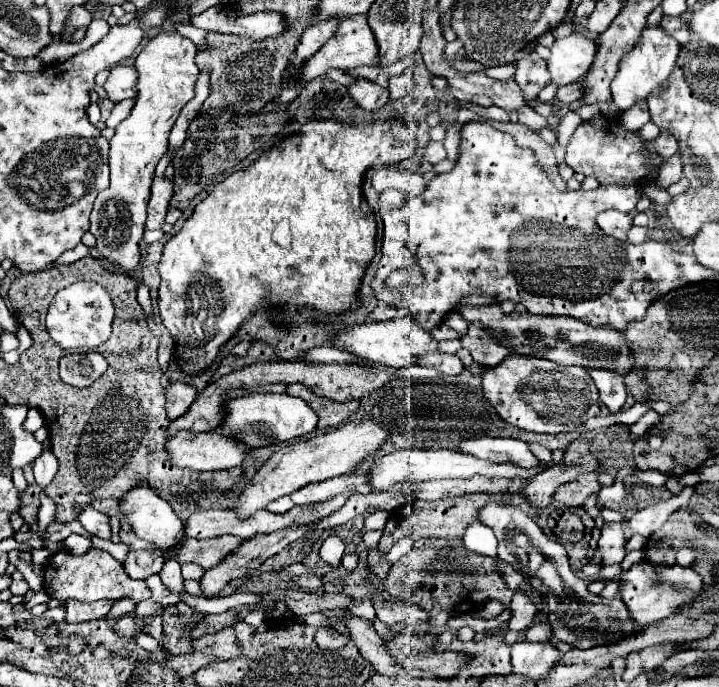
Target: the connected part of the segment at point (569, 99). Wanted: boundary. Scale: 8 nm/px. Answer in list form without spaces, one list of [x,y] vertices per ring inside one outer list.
[[[580,82],[576,84],[570,84],[570,86],[560,86],[558,92],[556,92],[556,102],[560,104],[572,104],[580,98]]]

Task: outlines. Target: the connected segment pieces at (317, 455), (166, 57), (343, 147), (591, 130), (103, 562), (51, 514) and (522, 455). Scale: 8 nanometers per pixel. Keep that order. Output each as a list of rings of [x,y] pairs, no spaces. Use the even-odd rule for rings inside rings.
[[[352,420],[352,422],[342,424],[336,430],[330,430],[326,434],[320,434],[320,436],[310,438],[306,442],[284,446],[278,452],[274,452],[264,462],[264,466],[254,474],[252,482],[248,482],[246,488],[242,490],[242,494],[236,498],[232,510],[240,518],[248,518],[256,510],[266,508],[266,504],[270,500],[276,500],[280,496],[288,496],[290,492],[294,492],[306,484],[320,482],[320,480],[334,478],[334,476],[342,476],[342,474],[350,474],[356,468],[356,464],[362,458],[366,458],[368,454],[376,452],[386,438],[388,438],[386,430],[378,424],[374,424],[372,420]]]
[[[160,32],[148,40],[134,66],[140,74],[136,104],[130,116],[116,126],[116,134],[110,140],[110,186],[96,196],[90,214],[90,232],[96,236],[96,248],[102,258],[118,266],[122,272],[134,270],[140,260],[138,242],[144,234],[146,204],[154,170],[168,150],[168,134],[176,118],[186,102],[194,98],[198,78],[196,46],[176,32]]]
[[[400,118],[380,120],[380,122],[372,122],[368,126],[352,126],[352,124],[344,124],[344,122],[336,122],[336,120],[310,120],[302,126],[302,130],[298,134],[286,136],[278,146],[270,148],[268,152],[262,152],[260,158],[256,162],[252,162],[248,168],[238,170],[238,172],[230,174],[226,180],[222,180],[220,184],[216,184],[214,190],[188,216],[182,230],[166,242],[162,260],[158,264],[160,278],[162,278],[160,290],[158,290],[160,318],[176,342],[176,358],[182,364],[182,368],[188,372],[196,372],[196,370],[204,370],[206,366],[210,366],[212,360],[218,356],[220,346],[226,340],[230,340],[236,334],[236,330],[242,326],[242,322],[252,312],[260,310],[262,306],[268,306],[268,304],[294,304],[296,308],[312,306],[312,308],[318,308],[320,312],[326,312],[326,314],[338,314],[338,312],[346,312],[346,310],[356,308],[356,292],[360,288],[360,278],[364,276],[364,268],[368,266],[368,262],[374,258],[374,240],[376,240],[374,214],[372,214],[370,206],[366,204],[364,196],[360,194],[362,174],[370,168],[376,168],[376,166],[388,166],[388,164],[404,162],[414,152],[416,152],[414,134],[412,134],[410,126],[406,124],[406,120],[400,120]],[[210,290],[220,290],[220,296],[218,294],[216,296],[206,294]]]
[[[592,118],[588,122],[582,122],[574,130],[566,148],[566,164],[574,172],[594,176],[600,184],[640,184],[644,178],[648,178],[644,160],[646,152],[638,134],[624,130],[618,122],[608,118]]]
[[[90,548],[86,554],[72,554],[70,550],[58,550],[44,564],[42,576],[44,576],[44,590],[46,590],[46,594],[50,598],[56,598],[56,600],[98,602],[98,600],[124,600],[124,598],[130,598],[134,602],[140,602],[140,600],[148,600],[150,598],[150,590],[144,584],[144,580],[128,578],[128,574],[122,570],[122,564],[118,560],[114,560],[106,550],[98,550],[98,548]]]
[[[44,491],[40,494],[41,506],[38,512],[38,532],[42,533],[48,525],[55,521],[56,505]]]
[[[480,436],[480,438],[464,440],[464,442],[460,442],[460,446],[456,450],[484,458],[488,462],[496,462],[496,464],[514,464],[524,470],[538,470],[542,464],[532,454],[532,450],[526,442],[514,440],[514,438],[502,438],[502,436],[498,436],[498,438]]]

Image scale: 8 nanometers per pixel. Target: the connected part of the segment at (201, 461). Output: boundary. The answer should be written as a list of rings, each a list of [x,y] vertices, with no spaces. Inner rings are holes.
[[[178,430],[166,440],[170,460],[178,468],[190,470],[228,470],[240,466],[248,448],[218,432],[190,432]]]

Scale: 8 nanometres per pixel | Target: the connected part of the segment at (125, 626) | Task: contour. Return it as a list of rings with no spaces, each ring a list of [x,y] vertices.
[[[124,616],[124,618],[120,618],[120,620],[116,622],[114,630],[116,630],[116,634],[118,634],[118,636],[122,636],[122,638],[130,640],[130,638],[132,638],[136,632],[140,632],[142,628],[132,620],[132,616]]]

